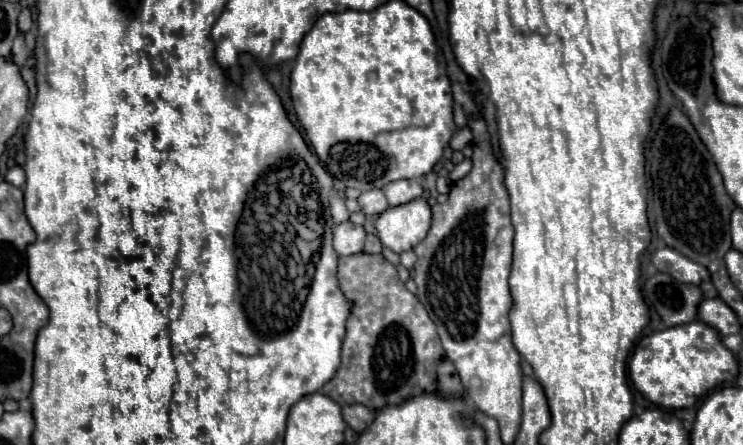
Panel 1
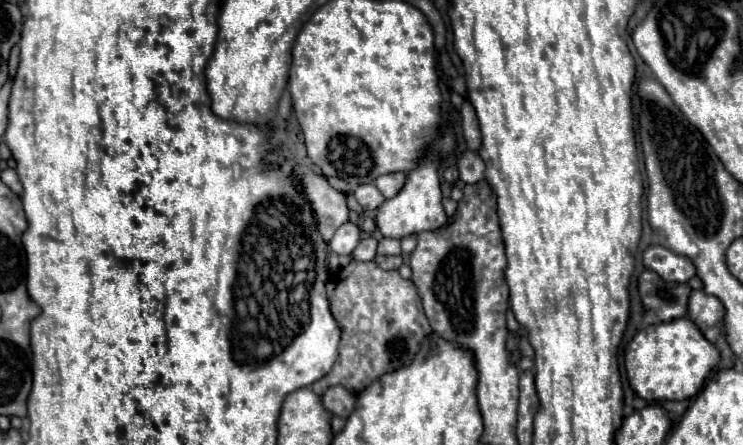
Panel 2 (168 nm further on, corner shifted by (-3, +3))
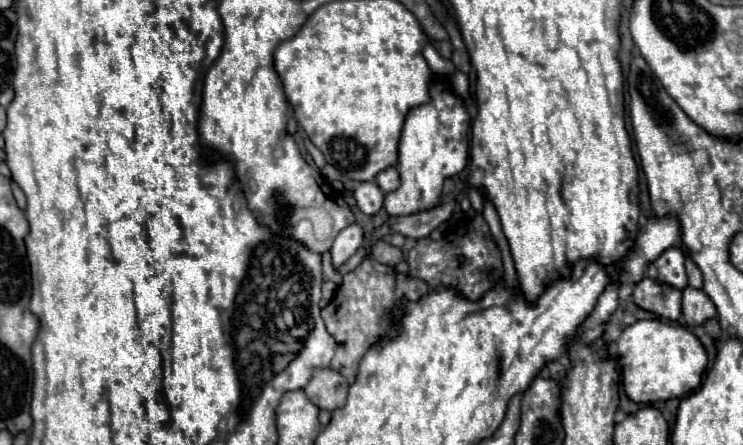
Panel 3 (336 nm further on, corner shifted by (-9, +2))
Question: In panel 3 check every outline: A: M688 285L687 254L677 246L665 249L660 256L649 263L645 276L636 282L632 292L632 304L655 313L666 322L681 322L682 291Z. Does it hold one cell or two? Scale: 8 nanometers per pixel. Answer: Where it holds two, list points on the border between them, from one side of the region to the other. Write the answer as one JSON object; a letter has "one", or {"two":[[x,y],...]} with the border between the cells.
{"A":{"two":[[645,276],[668,283],[681,291]]}}

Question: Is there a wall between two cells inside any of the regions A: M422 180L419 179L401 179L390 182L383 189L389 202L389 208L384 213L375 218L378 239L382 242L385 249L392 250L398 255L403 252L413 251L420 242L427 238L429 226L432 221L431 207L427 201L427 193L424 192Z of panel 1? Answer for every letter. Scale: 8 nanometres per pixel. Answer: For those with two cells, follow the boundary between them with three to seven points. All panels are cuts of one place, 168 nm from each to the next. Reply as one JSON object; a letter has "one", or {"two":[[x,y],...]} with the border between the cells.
{"A":{"two":[[426,196],[417,197],[401,205],[389,207]]}}

